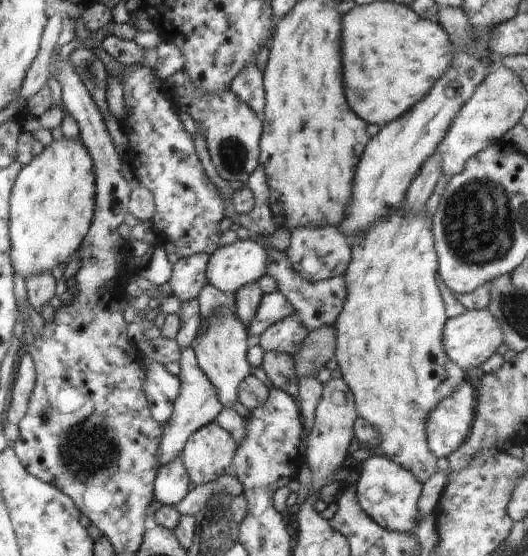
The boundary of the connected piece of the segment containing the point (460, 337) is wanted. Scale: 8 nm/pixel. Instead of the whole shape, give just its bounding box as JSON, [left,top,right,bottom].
[442,309,505,372]

